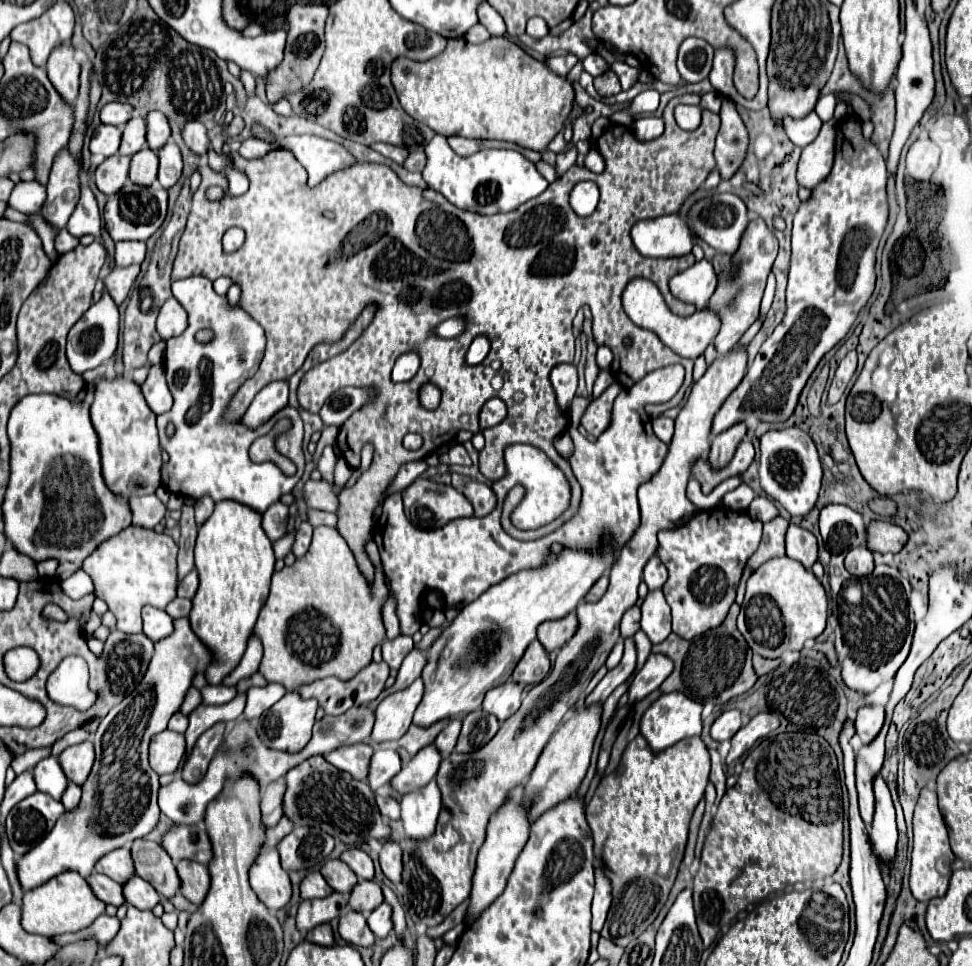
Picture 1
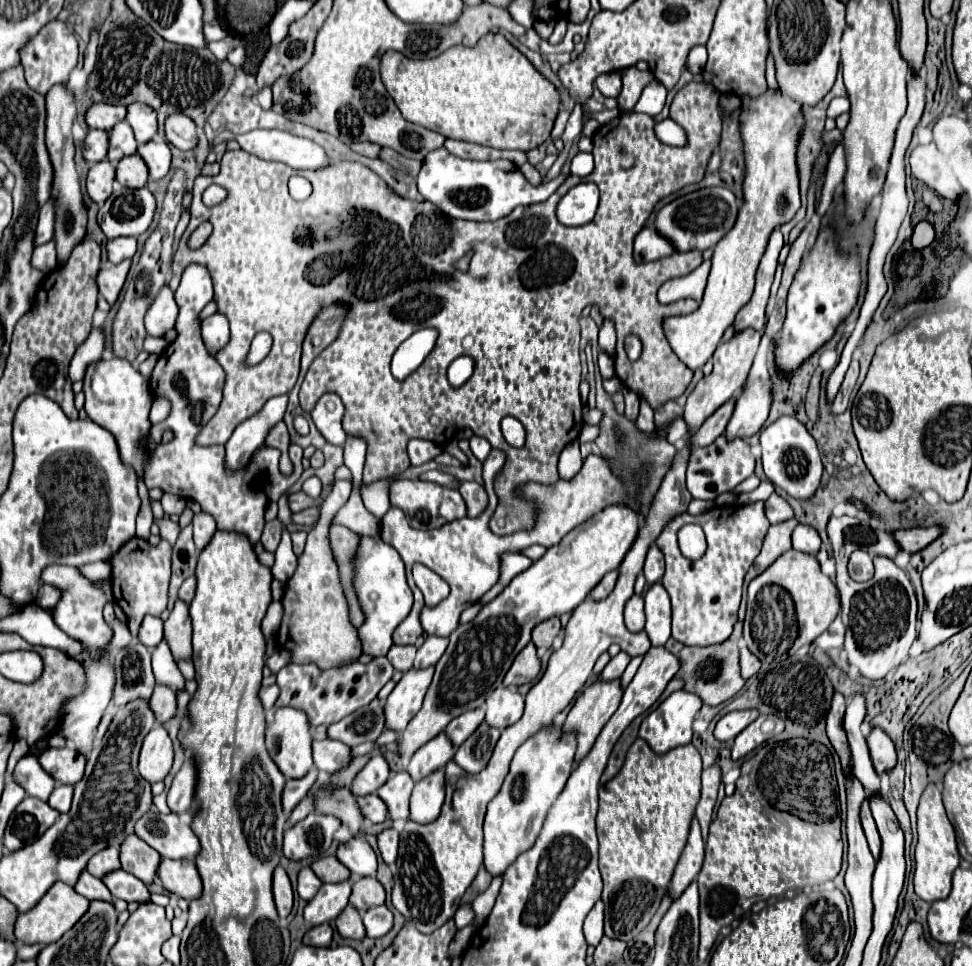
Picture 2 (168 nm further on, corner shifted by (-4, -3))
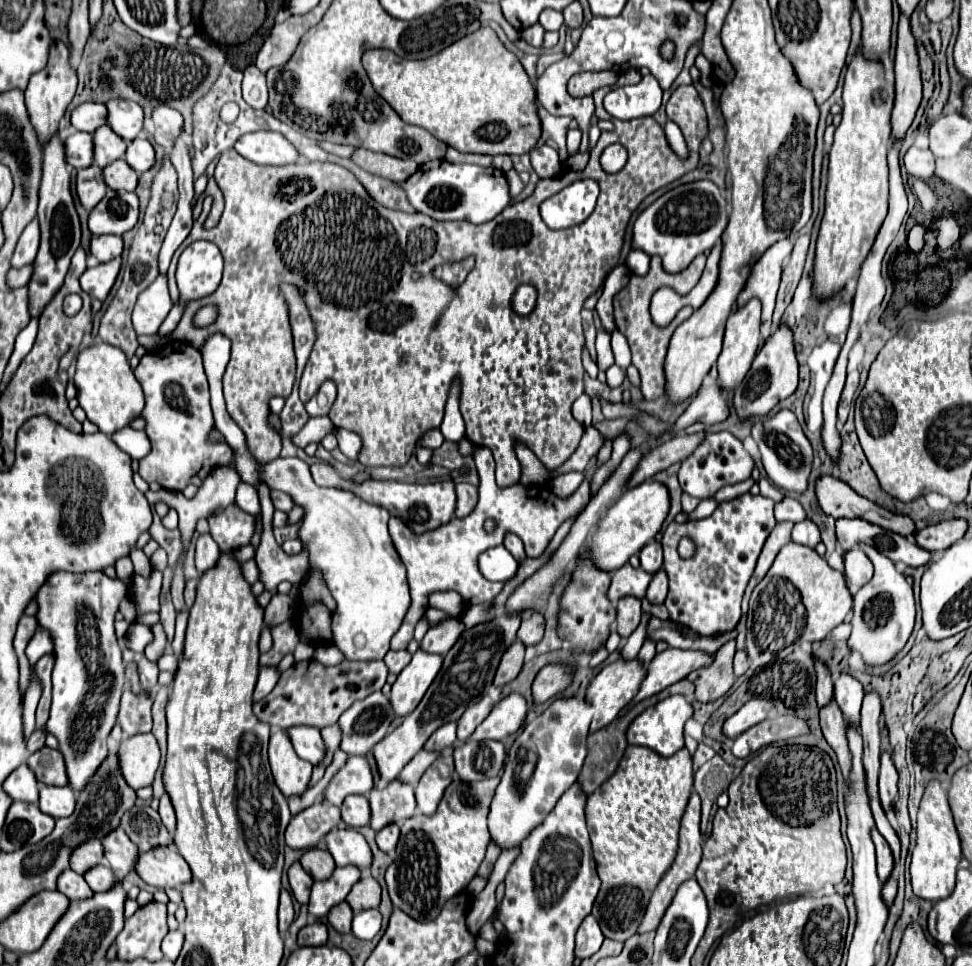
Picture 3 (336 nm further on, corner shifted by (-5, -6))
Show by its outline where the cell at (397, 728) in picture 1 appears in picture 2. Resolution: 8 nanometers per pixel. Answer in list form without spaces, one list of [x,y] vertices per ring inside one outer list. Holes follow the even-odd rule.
[[[434,667],[410,669],[408,673],[404,673],[404,677],[396,683],[394,691],[388,695],[388,701],[384,705],[388,729],[394,729],[396,733],[404,731],[408,721],[422,707],[422,699],[432,681],[432,675]]]

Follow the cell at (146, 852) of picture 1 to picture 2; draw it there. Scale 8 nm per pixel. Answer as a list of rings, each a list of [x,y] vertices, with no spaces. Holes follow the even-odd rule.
[[[128,835],[128,839],[124,839],[124,843],[120,845],[122,869],[132,873],[144,883],[152,883],[156,879],[158,863],[160,863],[160,855],[136,835]]]

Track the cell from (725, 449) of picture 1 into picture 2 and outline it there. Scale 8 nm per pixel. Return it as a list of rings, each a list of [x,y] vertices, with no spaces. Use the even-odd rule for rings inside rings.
[[[748,379],[742,395],[736,399],[732,419],[726,427],[728,439],[748,439],[758,433],[768,419],[772,405],[772,381],[770,379]]]

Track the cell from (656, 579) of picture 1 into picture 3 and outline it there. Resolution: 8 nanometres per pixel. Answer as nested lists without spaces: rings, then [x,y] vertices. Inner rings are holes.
[[[649,542],[647,546],[643,546],[641,550],[641,568],[649,574],[655,574],[657,570],[661,570],[663,566],[663,552],[661,552],[661,544],[659,542]]]

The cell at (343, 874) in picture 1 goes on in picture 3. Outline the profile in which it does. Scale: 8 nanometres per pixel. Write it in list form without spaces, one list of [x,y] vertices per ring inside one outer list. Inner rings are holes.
[[[307,850],[301,858],[301,866],[313,876],[313,880],[331,878],[333,870],[337,868],[333,862],[333,856],[325,850]]]

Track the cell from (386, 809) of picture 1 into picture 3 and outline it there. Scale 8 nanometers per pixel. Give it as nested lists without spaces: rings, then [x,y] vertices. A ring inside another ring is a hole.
[[[349,796],[341,806],[343,822],[351,828],[367,826],[371,820],[371,806],[365,796]]]

